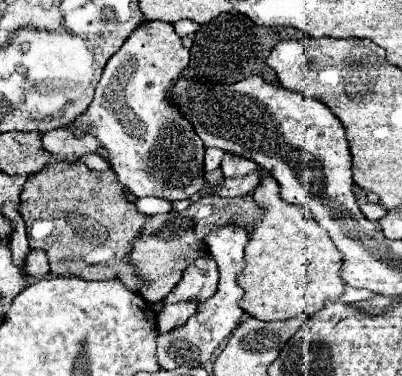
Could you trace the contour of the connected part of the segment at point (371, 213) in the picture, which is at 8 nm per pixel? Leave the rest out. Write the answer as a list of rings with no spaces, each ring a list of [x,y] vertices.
[[[362,204],[362,214],[368,218],[368,220],[380,220],[384,214],[386,214],[386,208],[382,204]]]

